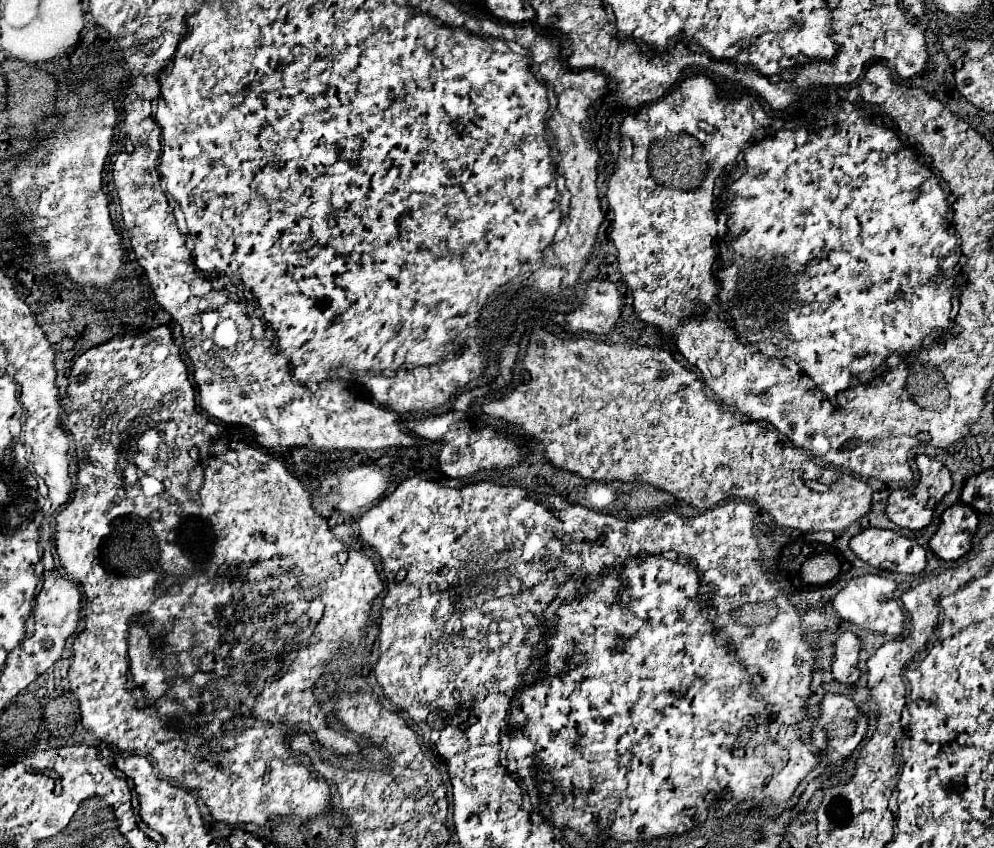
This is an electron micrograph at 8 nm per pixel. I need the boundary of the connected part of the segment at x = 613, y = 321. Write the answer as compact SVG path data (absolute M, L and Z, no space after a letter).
M590 281L586 297L580 309L568 315L568 327L572 333L596 333L608 335L618 327L618 319L624 307L624 297L614 283Z

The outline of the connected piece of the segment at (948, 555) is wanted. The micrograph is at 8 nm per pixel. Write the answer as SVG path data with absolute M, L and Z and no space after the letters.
M954 505L944 511L940 529L930 539L932 551L944 561L956 561L972 549L972 537L978 531L978 513L968 505Z

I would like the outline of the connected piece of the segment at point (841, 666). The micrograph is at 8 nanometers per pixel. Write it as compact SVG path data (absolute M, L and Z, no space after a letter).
M846 631L838 637L836 641L836 655L834 655L834 663L832 663L832 675L836 681L846 683L846 685L854 685L860 677L858 671L858 655L860 655L860 639L852 633Z

